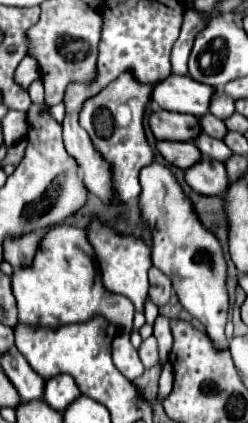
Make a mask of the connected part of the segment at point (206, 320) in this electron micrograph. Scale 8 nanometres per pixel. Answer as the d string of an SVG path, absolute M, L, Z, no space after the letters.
M153 162L141 168L139 184L143 220L153 230L153 266L163 270L171 280L179 280L173 288L181 304L205 326L213 348L217 352L227 350L229 338L223 332L229 312L229 298L225 290L227 268L219 240L199 222L189 198L183 194L179 182L167 166Z

